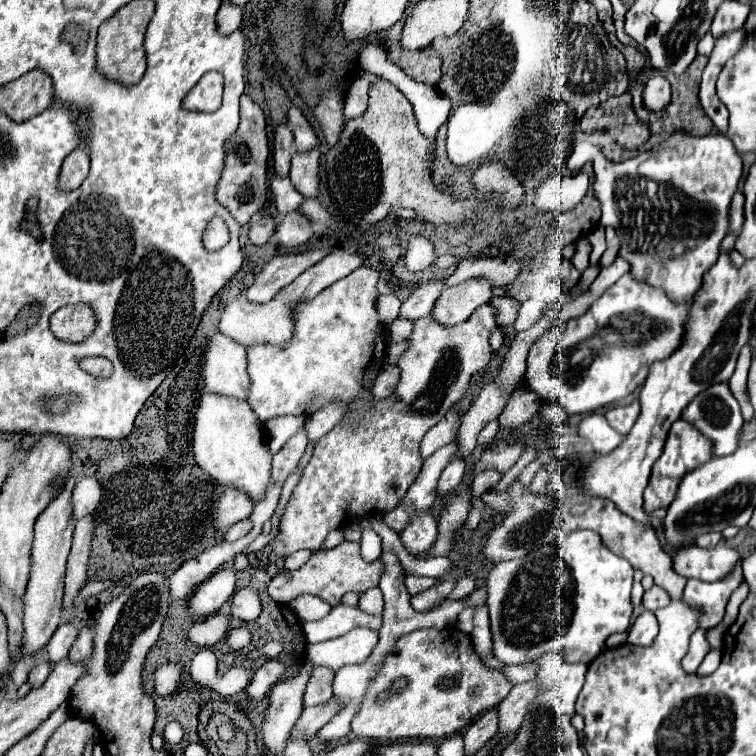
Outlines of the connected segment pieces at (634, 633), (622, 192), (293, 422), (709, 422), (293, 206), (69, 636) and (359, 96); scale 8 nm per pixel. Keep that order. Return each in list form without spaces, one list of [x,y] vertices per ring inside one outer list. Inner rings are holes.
[[[644,610],[628,630],[628,642],[634,646],[650,646],[658,636],[658,620],[654,612]]]
[[[676,132],[666,142],[656,146],[652,152],[646,152],[642,156],[644,164],[652,164],[652,172],[648,172],[648,168],[638,168],[638,164],[642,164],[642,162],[636,162],[636,158],[622,162],[622,164],[612,164],[604,158],[599,147],[594,148],[594,151],[593,146],[588,146],[586,143],[573,145],[567,160],[567,167],[570,170],[577,170],[580,163],[593,162],[596,176],[594,190],[601,204],[600,224],[604,227],[616,228],[616,232],[622,240],[620,254],[626,260],[630,260],[630,264],[632,264],[630,272],[636,278],[646,280],[648,284],[662,286],[674,302],[684,302],[684,300],[692,298],[694,292],[702,286],[704,274],[718,262],[720,242],[728,234],[728,206],[732,202],[734,192],[738,190],[738,182],[742,176],[742,160],[740,160],[734,144],[730,144],[730,140],[718,132],[710,132],[702,138]]]
[[[278,416],[266,422],[268,430],[268,448],[272,454],[276,454],[298,430],[304,428],[306,416]]]
[[[726,382],[720,384],[712,384],[710,388],[706,388],[704,392],[700,392],[684,410],[682,410],[682,420],[694,424],[704,436],[708,436],[714,442],[714,456],[728,456],[730,452],[734,452],[738,448],[738,432],[742,426],[742,412],[740,406],[736,402],[736,398],[732,396],[730,388]]]
[[[272,176],[272,194],[274,194],[274,204],[280,216],[286,216],[290,212],[296,212],[304,200],[304,196],[300,196],[300,192],[290,184],[288,178],[280,178],[280,176]]]
[[[60,624],[58,626],[58,630],[54,632],[52,640],[46,646],[46,660],[50,666],[58,664],[60,660],[64,660],[68,656],[68,650],[70,650],[76,634],[78,634],[78,628],[74,624]]]
[[[348,88],[346,92],[346,106],[344,116],[350,120],[354,116],[362,116],[368,108],[368,94],[366,88]]]

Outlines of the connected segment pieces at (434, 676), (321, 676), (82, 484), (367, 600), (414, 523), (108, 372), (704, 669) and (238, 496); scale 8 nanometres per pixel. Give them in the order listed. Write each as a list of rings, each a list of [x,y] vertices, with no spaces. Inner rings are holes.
[[[428,628],[422,632],[410,632],[396,640],[392,650],[386,654],[380,670],[370,680],[364,700],[360,704],[360,710],[352,720],[352,732],[358,738],[376,738],[380,742],[392,742],[400,738],[446,738],[462,730],[484,710],[498,706],[508,696],[512,686],[514,684],[500,670],[490,670],[484,664],[480,664],[480,658],[474,652],[468,634],[456,628],[446,628],[446,630]],[[396,678],[408,680],[408,686],[404,688],[404,692],[390,694],[382,704],[378,704],[376,702],[378,694],[386,692]]]
[[[314,668],[312,676],[306,684],[304,692],[304,706],[316,706],[332,698],[332,680],[334,672],[330,668]]]
[[[80,478],[74,492],[72,492],[72,504],[74,504],[74,518],[82,518],[90,512],[94,512],[94,508],[98,508],[100,500],[102,500],[102,484],[94,478]]]
[[[372,588],[372,590],[366,590],[364,594],[360,594],[358,608],[366,614],[380,614],[382,612],[382,592],[380,592],[380,588]]]
[[[416,512],[402,530],[400,540],[412,556],[426,556],[438,534],[438,524],[430,512]]]
[[[92,358],[92,360],[82,360],[80,362],[80,368],[92,376],[98,376],[98,378],[108,378],[112,376],[112,364],[110,360],[106,358]]]
[[[710,650],[710,652],[706,654],[706,658],[704,658],[704,662],[698,666],[696,674],[698,674],[698,676],[710,676],[710,674],[718,668],[720,658],[722,658],[722,650]]]
[[[228,488],[218,502],[214,526],[220,530],[226,530],[232,524],[248,518],[252,510],[254,510],[254,502],[246,492],[240,492],[238,488]]]

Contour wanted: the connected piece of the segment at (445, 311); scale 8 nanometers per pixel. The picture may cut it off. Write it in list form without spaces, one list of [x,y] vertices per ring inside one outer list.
[[[470,278],[458,286],[446,288],[434,306],[434,320],[446,326],[460,324],[482,304],[492,300],[492,282],[486,278]]]

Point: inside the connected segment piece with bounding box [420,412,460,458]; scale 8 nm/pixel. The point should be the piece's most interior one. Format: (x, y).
(442, 433)

